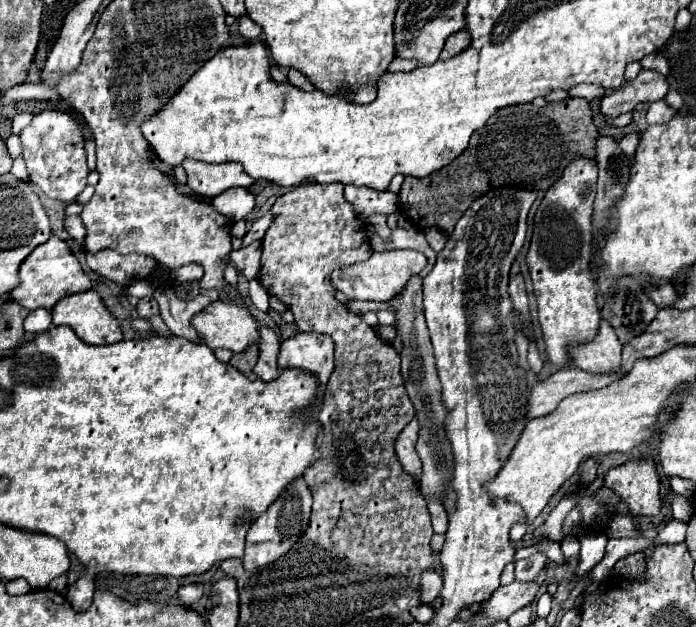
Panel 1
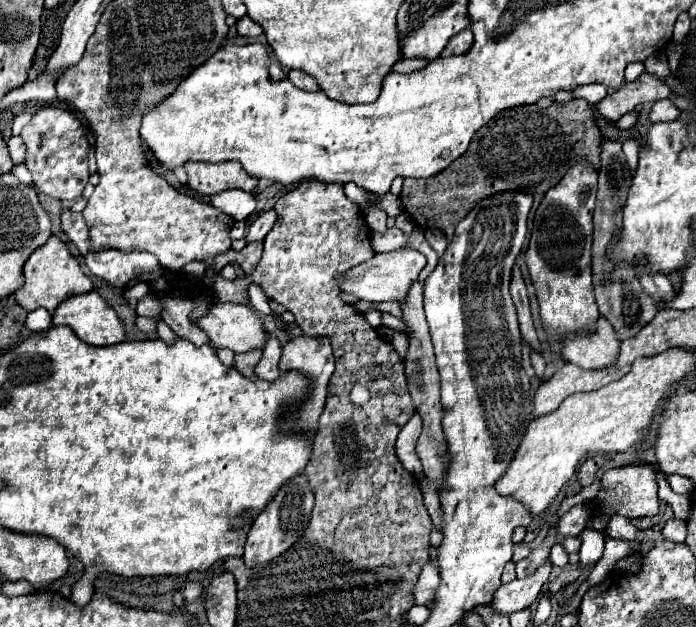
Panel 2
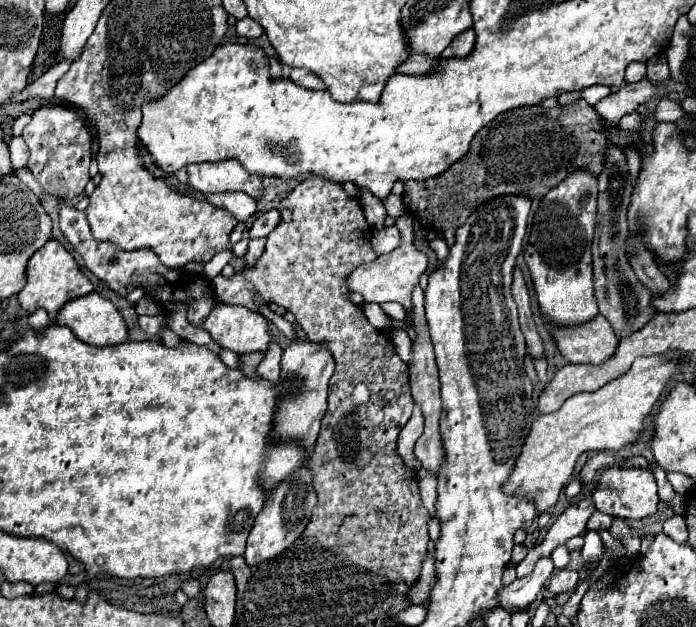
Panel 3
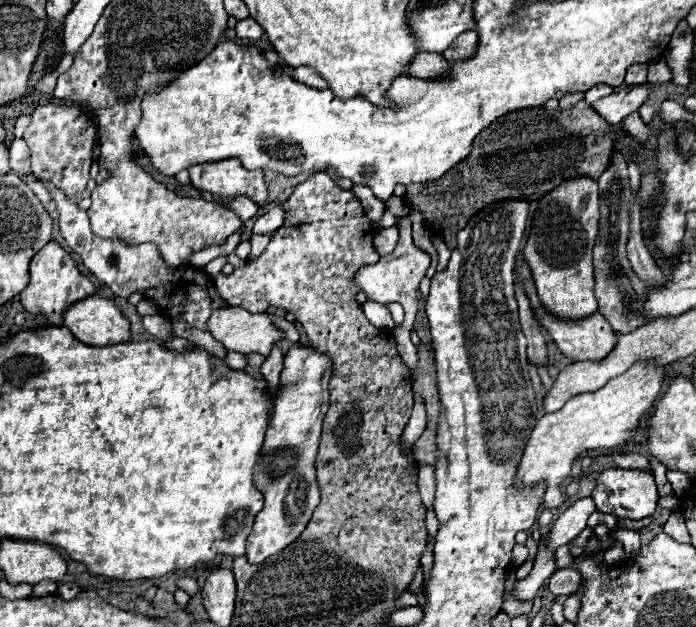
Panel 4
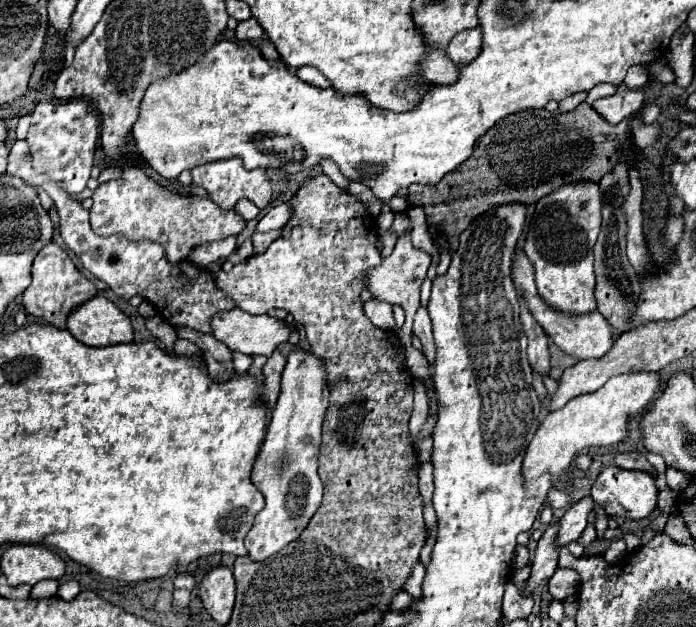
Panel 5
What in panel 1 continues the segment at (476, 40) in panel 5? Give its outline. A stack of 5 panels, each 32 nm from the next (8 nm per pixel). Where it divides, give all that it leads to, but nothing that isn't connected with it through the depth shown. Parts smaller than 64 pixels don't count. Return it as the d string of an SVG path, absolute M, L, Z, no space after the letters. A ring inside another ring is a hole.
M468 30L456 32L456 36L450 36L450 38L446 40L446 46L444 46L444 50L440 52L440 58L446 60L446 58L452 58L452 56L460 54L464 48L468 48L468 42L470 42Z

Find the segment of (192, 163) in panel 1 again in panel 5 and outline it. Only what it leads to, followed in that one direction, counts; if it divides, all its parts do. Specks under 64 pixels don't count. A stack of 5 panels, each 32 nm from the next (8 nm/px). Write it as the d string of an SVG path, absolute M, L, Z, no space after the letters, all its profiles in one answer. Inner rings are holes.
M228 158L228 160L218 160L218 162L198 166L192 170L192 178L194 178L194 184L202 186L210 194L210 200L216 202L224 210L234 208L236 202L242 198L250 200L260 210L264 210L272 202L272 186L270 186L270 178L266 174L266 168L246 170L240 158Z

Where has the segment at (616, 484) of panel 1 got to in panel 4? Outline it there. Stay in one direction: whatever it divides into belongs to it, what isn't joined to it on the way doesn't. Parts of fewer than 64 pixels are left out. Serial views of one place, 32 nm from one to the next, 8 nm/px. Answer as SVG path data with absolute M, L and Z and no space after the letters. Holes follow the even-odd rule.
M616 466L604 468L596 480L596 488L592 490L592 498L596 508L604 514L612 514L616 518L630 518L640 520L652 516L658 504L658 490L652 472L646 470L622 470Z

